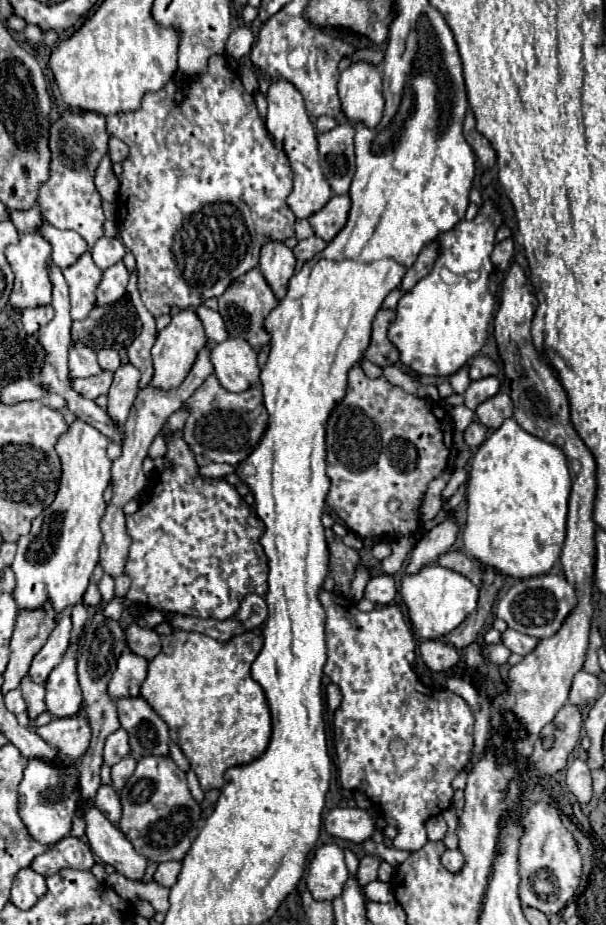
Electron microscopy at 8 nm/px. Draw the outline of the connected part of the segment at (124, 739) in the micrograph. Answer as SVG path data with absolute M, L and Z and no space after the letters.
M117 729L113 735L107 737L105 741L105 749L103 749L103 763L113 767L115 763L119 763L127 753L131 753L129 747L129 735L125 729Z

